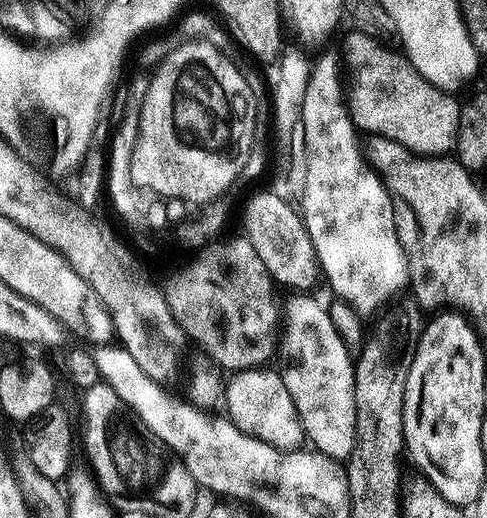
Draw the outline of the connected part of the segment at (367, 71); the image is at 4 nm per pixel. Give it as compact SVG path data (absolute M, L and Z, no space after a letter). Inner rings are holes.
M355 29L348 31L349 35L341 42L341 54L345 57L347 78L347 107L349 118L358 131L369 136L395 140L403 144L412 154L426 156L445 156L454 149L456 144L456 129L459 126L459 114L462 103L456 101L454 95L440 90L429 83L413 67L404 53L388 50L384 41L367 36Z

